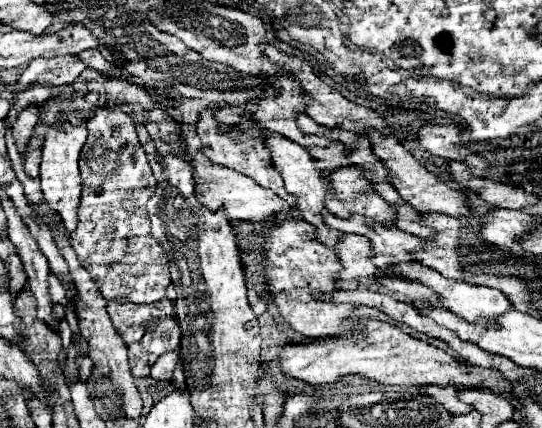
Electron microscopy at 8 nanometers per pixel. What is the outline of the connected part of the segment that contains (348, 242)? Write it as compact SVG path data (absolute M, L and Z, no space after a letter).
M342 235L342 241L338 243L336 255L342 263L342 271L338 273L338 279L358 279L358 277L372 277L374 275L374 263L372 263L372 243L364 235Z

